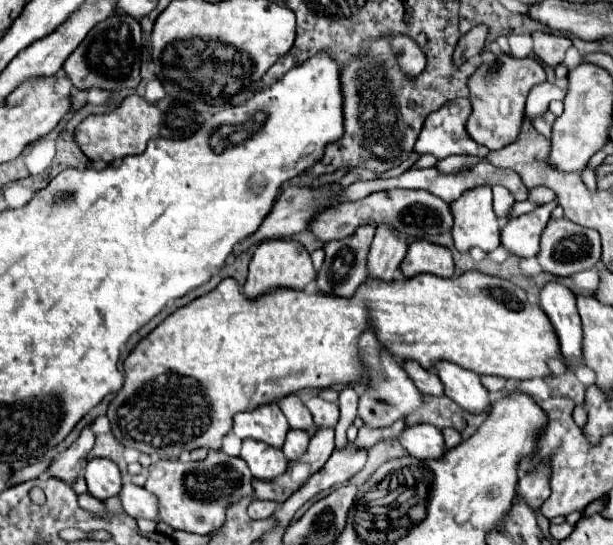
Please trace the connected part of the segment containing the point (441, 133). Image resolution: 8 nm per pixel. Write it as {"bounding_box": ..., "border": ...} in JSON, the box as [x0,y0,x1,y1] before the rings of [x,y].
{"bounding_box":[415,99,489,159],"border":[[[459,99],[455,103],[447,103],[441,111],[435,111],[425,119],[421,135],[415,143],[417,153],[431,153],[437,159],[445,159],[449,155],[475,155],[487,157],[489,149],[475,143],[465,131],[465,123],[471,115],[469,99]]]}

